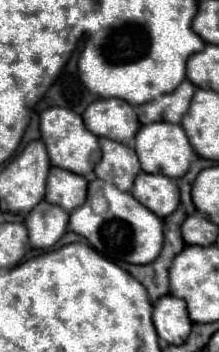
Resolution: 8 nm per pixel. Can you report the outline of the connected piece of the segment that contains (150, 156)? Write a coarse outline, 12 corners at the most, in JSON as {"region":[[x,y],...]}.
{"region":[[142,125],[134,149],[144,171],[172,179],[194,155],[182,125]]}

